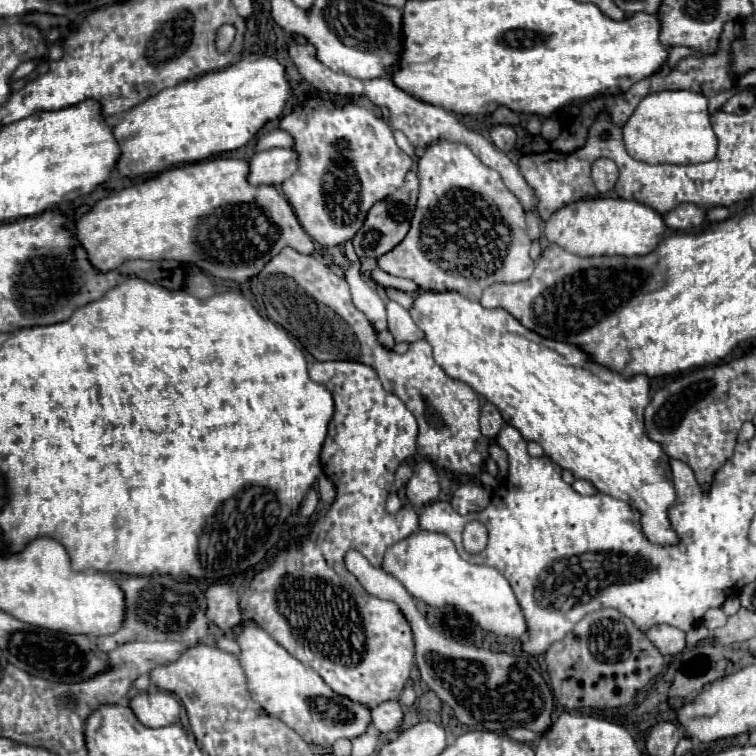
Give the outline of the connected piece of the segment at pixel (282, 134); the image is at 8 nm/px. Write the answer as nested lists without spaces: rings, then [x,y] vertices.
[[[271,131],[261,137],[261,151],[273,147],[291,147],[291,145],[293,145],[293,137],[287,131]]]

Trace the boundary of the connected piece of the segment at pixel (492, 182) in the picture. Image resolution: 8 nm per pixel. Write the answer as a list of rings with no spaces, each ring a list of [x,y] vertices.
[[[451,141],[429,145],[417,175],[421,189],[413,225],[393,251],[377,259],[379,269],[411,279],[425,291],[457,291],[475,301],[493,283],[517,283],[533,273],[521,203],[503,185],[501,175],[483,165],[469,147]]]

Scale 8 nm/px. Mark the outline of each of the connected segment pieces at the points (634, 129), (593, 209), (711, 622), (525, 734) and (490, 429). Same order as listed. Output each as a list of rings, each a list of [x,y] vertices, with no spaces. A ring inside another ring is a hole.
[[[661,91],[647,95],[625,123],[623,141],[633,159],[651,165],[689,165],[711,161],[717,151],[717,137],[709,123],[707,97],[693,91]]]
[[[593,197],[579,199],[555,211],[545,223],[545,237],[549,243],[557,243],[569,253],[591,257],[591,255],[647,255],[651,253],[661,235],[665,223],[657,211],[643,203],[621,199],[621,197]]]
[[[711,609],[707,611],[707,629],[717,629],[725,623],[725,613],[721,609]]]
[[[511,727],[511,729],[505,729],[505,733],[507,733],[507,737],[515,739],[515,741],[525,741],[525,743],[531,743],[535,737],[535,733],[525,727]]]
[[[485,403],[481,407],[481,433],[489,439],[495,439],[501,427],[503,427],[503,417],[497,411],[497,407],[493,403]]]

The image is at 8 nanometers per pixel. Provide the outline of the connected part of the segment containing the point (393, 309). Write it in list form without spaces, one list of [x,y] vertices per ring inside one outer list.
[[[389,301],[387,303],[387,321],[389,321],[389,331],[397,343],[401,343],[401,341],[413,343],[413,341],[423,339],[421,329],[413,323],[413,319],[405,307]]]

